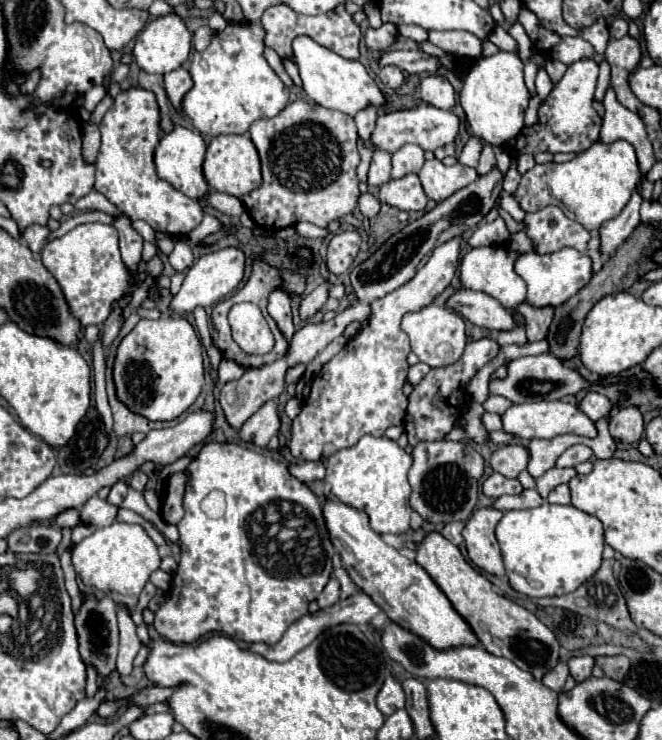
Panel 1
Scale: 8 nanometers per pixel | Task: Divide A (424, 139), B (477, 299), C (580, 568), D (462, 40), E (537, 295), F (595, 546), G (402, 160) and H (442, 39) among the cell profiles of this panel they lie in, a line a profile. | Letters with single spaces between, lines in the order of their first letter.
A
B
C F
D H
E
G

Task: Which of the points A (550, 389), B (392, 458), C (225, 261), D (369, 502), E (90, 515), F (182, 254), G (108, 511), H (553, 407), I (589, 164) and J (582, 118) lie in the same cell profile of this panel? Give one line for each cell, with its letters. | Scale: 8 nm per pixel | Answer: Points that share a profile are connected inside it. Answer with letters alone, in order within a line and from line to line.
A
B D
C
E G
F
H
I
J

